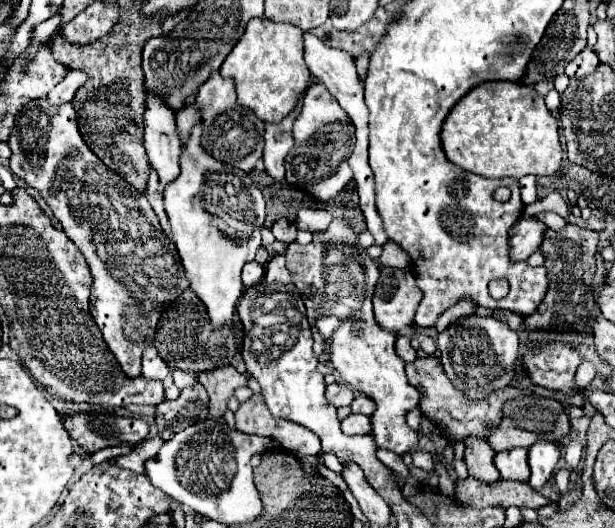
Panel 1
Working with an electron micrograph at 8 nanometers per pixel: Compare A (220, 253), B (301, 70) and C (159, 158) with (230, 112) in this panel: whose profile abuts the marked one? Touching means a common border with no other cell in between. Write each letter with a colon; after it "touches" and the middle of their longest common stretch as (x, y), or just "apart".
A: touches (210, 155)
B: touches (236, 98)
C: touches (176, 130)

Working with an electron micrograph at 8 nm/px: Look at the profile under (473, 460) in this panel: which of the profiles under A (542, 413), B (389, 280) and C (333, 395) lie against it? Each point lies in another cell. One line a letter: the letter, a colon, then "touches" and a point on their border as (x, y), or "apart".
A: touches (491, 445)
B: apart
C: apart

